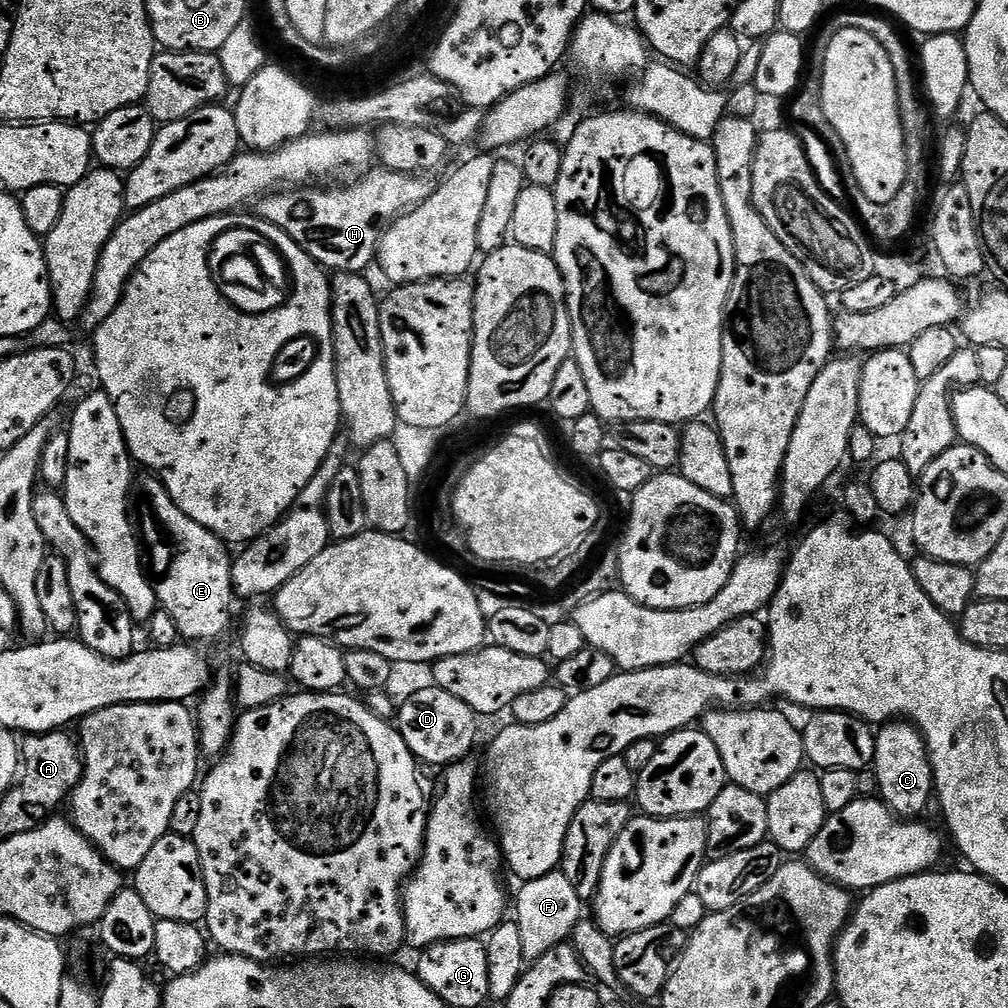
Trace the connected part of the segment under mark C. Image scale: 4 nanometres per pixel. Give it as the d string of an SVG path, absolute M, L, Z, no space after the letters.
M889 722L876 732L872 771L878 778L879 799L901 818L920 818L934 800L932 763L924 735L911 722Z

